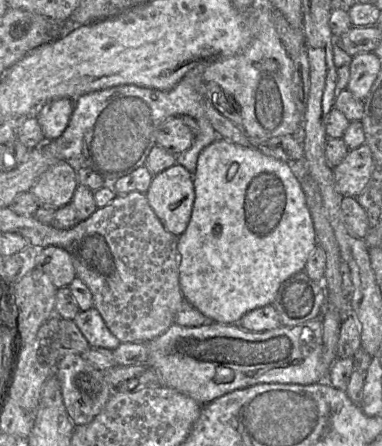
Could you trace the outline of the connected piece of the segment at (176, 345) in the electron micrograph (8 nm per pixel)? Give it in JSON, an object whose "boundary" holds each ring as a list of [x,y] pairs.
{"boundary":[[[321,317],[293,327],[280,325],[264,332],[248,331],[238,324],[214,321],[196,327],[173,323],[164,333],[146,343],[148,358],[144,365],[155,371],[161,385],[175,389],[205,405],[233,390],[258,383],[313,384],[327,381],[328,369],[322,357],[322,344]]]}

